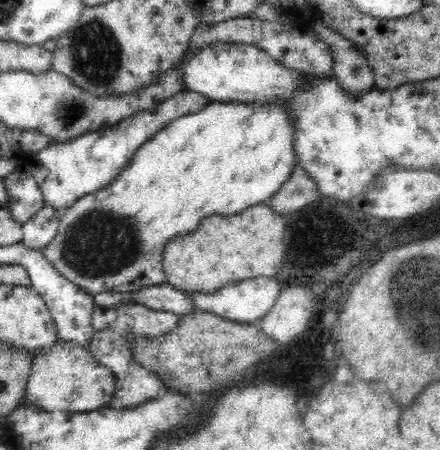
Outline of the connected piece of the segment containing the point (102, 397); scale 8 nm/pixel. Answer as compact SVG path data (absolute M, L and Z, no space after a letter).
M58 339L55 345L47 354L34 356L31 375L27 380L26 401L46 411L65 411L66 413L87 413L108 406L115 391L113 372L108 367L102 366L93 357L89 348L62 339Z

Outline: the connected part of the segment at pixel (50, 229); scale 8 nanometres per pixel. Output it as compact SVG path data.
M44 205L33 218L22 225L23 240L28 249L42 249L56 237L62 212Z

